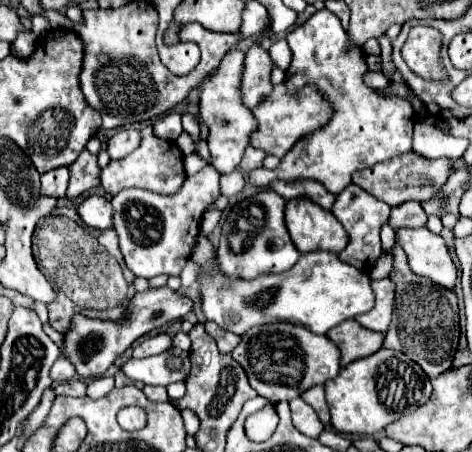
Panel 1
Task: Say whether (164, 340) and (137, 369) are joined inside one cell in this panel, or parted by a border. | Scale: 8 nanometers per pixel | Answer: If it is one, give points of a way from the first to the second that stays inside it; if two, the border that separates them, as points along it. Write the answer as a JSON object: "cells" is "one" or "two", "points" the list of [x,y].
{"cells":"two","points":[[133,357],[137,359],[147,358],[148,356],[155,356],[163,353],[168,353],[169,351],[172,351],[174,348]]}

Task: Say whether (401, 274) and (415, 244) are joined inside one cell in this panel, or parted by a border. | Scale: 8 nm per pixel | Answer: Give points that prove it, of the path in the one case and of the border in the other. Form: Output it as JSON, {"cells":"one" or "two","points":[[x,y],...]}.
{"cells":"two","points":[[397,243],[404,249],[408,264],[413,273],[429,278],[432,282],[454,291]]}

